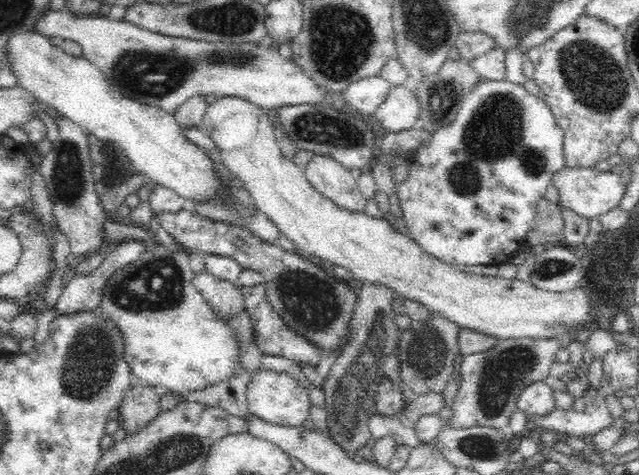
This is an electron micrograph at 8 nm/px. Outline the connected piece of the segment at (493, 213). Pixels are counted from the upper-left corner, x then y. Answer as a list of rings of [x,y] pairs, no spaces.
[[[508,81],[480,82],[480,84],[477,84],[477,87],[471,93],[469,93],[468,96],[463,98],[463,101],[461,101],[460,110],[458,111],[457,117],[452,121],[452,124],[449,124],[447,127],[440,127],[439,129],[435,130],[435,132],[432,134],[432,139],[429,140],[425,146],[421,146],[421,148],[415,148],[415,150],[413,150],[411,153],[409,161],[413,164],[410,165],[410,173],[408,174],[409,177],[404,182],[399,182],[398,190],[396,191],[397,199],[399,199],[399,205],[401,205],[401,209],[404,214],[404,223],[410,231],[411,238],[413,238],[413,240],[415,240],[415,242],[419,244],[423,250],[425,250],[425,252],[429,253],[436,259],[442,260],[443,262],[451,265],[464,264],[467,266],[477,266],[477,264],[483,264],[483,266],[493,265],[498,267],[500,264],[511,262],[513,256],[515,256],[515,254],[517,254],[520,250],[524,249],[526,236],[531,230],[534,216],[536,215],[537,204],[541,199],[544,199],[544,194],[552,182],[553,175],[566,167],[565,157],[563,157],[563,139],[563,130],[559,129],[558,121],[555,119],[554,113],[550,107],[544,100],[537,98],[537,96],[531,94],[531,92],[527,92],[523,85],[512,84]]]

